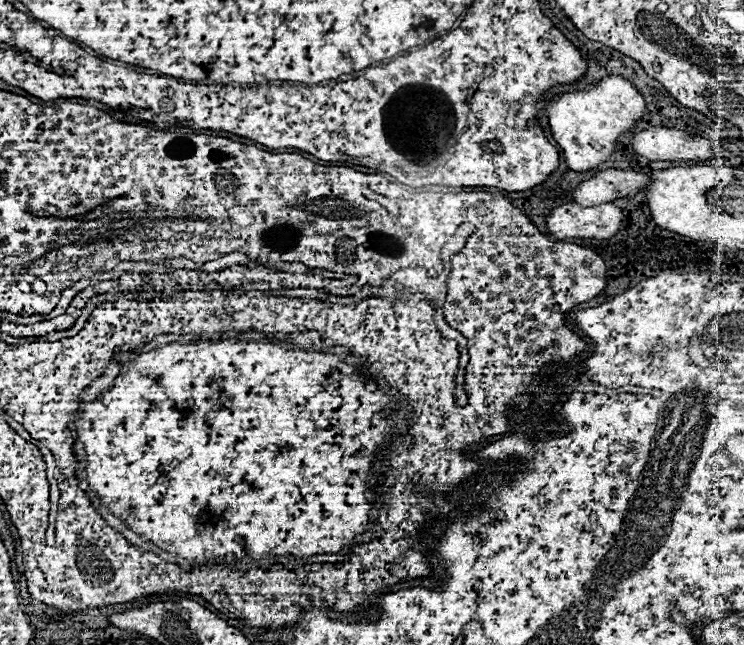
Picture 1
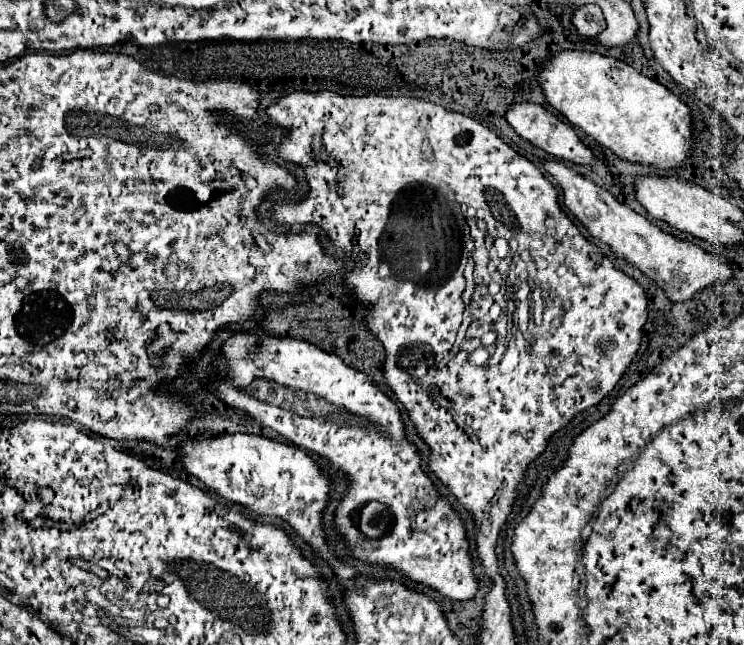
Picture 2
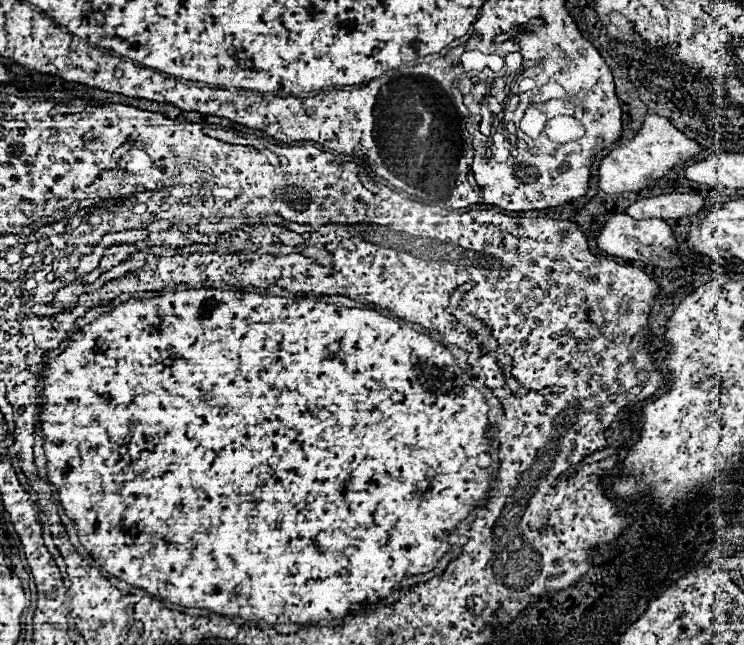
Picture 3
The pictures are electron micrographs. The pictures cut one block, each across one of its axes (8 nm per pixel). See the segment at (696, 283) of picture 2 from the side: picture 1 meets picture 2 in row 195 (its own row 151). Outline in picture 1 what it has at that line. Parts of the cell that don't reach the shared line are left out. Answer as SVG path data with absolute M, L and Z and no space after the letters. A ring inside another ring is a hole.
M604 76L592 86L574 92L562 92L546 102L546 114L552 138L560 144L566 164L574 172L590 172L600 162L608 160L618 138L634 128L634 122L644 114L644 98L638 90L620 76Z

